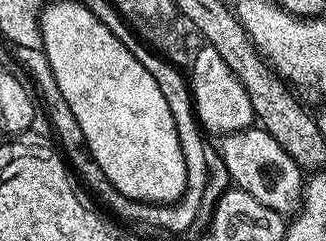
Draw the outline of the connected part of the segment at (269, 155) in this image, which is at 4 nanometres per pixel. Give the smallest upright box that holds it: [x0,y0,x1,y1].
[221,127,303,213]

